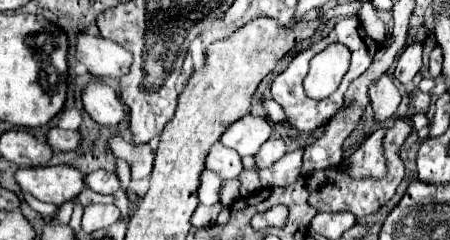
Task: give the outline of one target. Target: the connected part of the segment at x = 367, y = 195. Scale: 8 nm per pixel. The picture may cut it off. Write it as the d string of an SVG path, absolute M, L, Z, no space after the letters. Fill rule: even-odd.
M414 88L410 92L410 106L412 110L406 112L406 116L396 116L394 118L394 126L388 128L386 138L384 138L384 152L386 152L386 160L388 160L388 176L382 180L376 178L366 178L366 180L354 180L350 178L346 172L338 170L320 170L318 174L312 174L306 182L310 188L310 206L314 206L318 212L352 212L356 218L364 218L368 214L378 212L380 206L384 206L396 192L398 184L402 182L405 176L405 167L402 164L402 158L398 156L400 146L404 144L404 140L410 136L412 126L410 126L410 118L414 114L422 114L428 112L428 104L430 104L430 96L422 94L418 88Z

